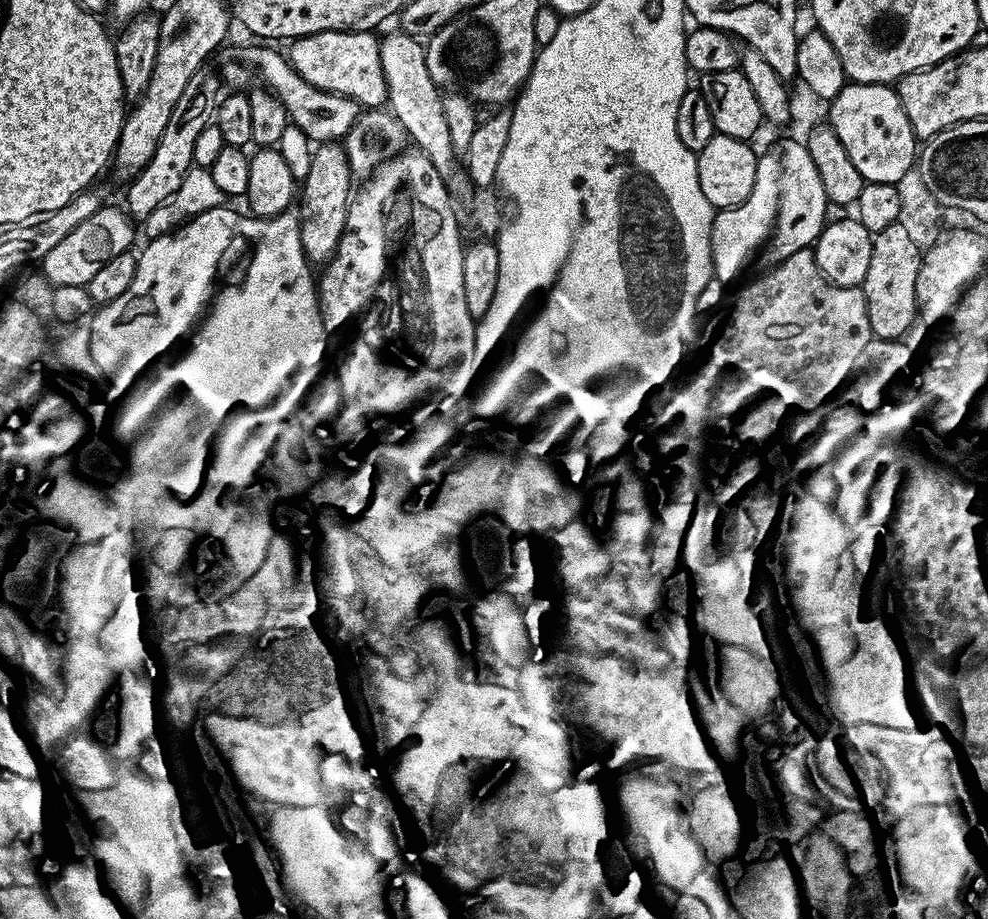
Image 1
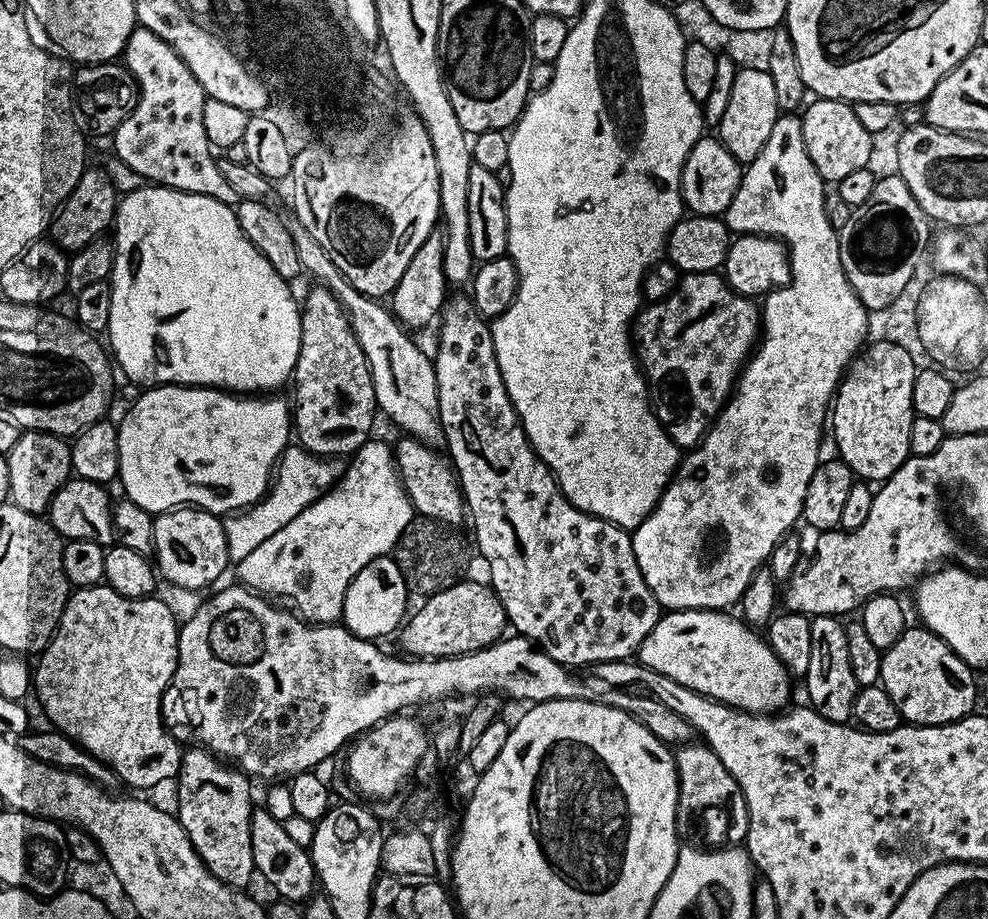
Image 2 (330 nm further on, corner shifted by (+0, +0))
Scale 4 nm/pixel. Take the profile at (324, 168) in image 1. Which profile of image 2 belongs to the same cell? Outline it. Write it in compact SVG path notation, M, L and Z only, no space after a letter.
M312 286L308 297L302 300L300 349L294 369L295 384L294 436L300 447L305 448L307 452L313 452L315 456L348 458L373 435L372 423L375 422L376 416L378 417L378 409L366 354L362 354L362 346L358 346L358 338L354 338L354 330L344 313L344 307L338 302L335 294L323 286Z

